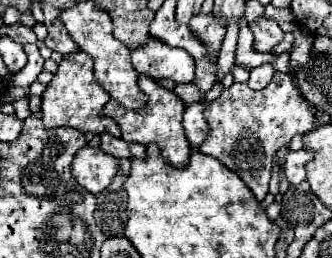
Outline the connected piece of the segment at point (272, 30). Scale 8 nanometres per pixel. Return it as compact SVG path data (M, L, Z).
M261 17L259 21L251 23L251 31L255 35L255 49L269 53L283 37L281 29L267 17Z

